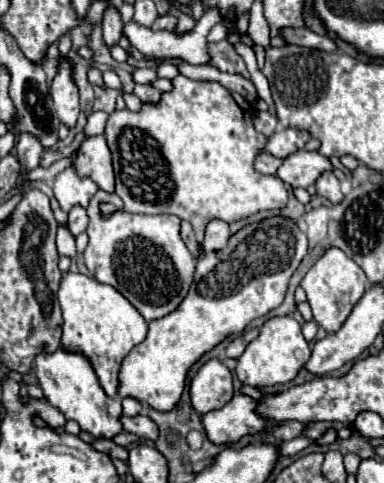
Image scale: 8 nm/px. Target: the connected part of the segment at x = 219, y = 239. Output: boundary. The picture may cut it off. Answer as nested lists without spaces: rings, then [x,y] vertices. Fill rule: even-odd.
[[[212,220],[206,226],[206,238],[202,242],[204,252],[218,252],[226,248],[226,242],[230,240],[230,226],[222,220]]]

